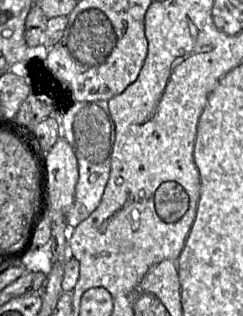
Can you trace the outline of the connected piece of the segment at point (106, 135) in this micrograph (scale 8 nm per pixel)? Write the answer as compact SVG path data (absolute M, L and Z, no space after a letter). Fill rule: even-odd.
M107 100L72 101L62 103L59 110L60 137L72 147L78 162L78 181L75 187L74 202L66 214L70 229L76 228L99 206L110 176L111 155L114 147L116 125L111 116Z

